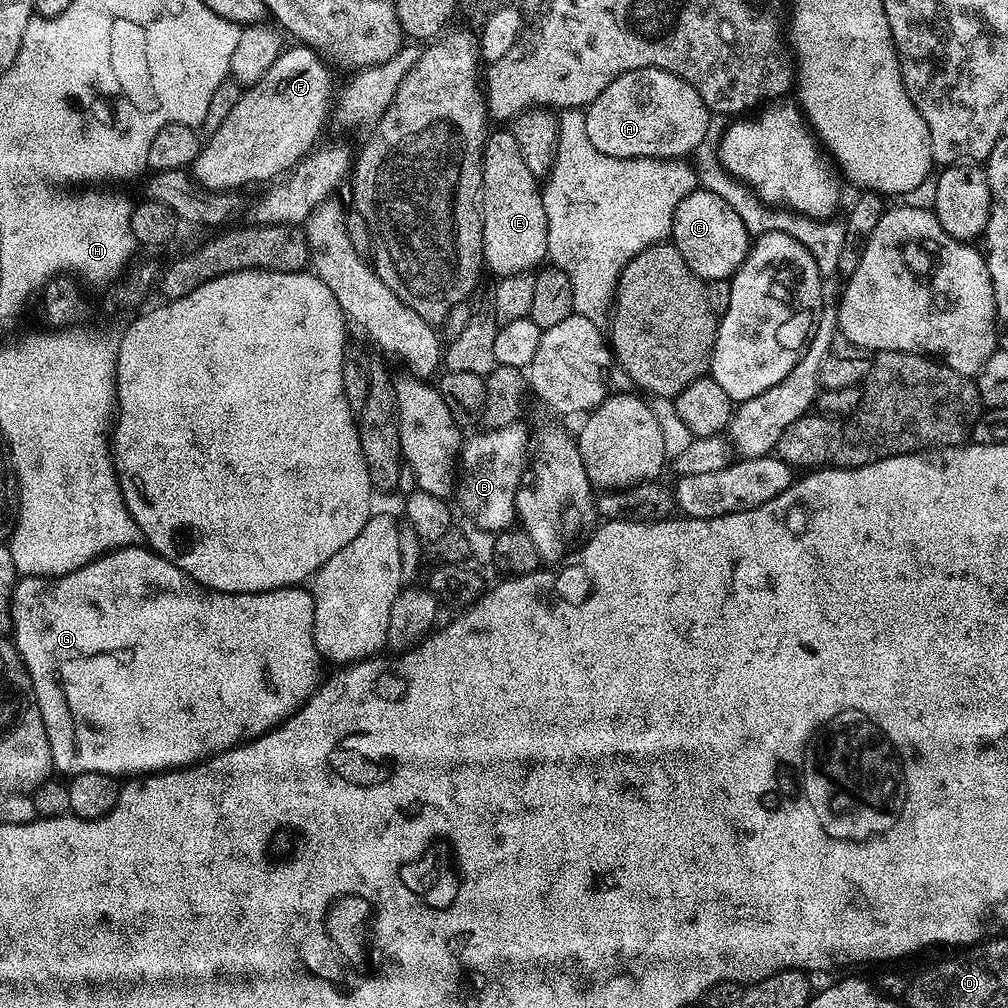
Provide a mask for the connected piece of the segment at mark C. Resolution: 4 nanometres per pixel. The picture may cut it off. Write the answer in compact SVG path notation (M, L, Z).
M697 187L696 191L686 194L678 202L678 210L672 219L670 243L676 247L678 254L686 258L686 266L694 270L701 280L727 280L739 270L750 247L750 237L742 218L734 214L734 206L718 194L707 192Z

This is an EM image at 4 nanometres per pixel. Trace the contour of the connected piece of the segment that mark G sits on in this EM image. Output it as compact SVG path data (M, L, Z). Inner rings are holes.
M147 546L107 552L65 576L25 576L17 579L16 587L12 590L11 624L11 639L24 661L24 669L30 674L38 710L46 726L52 767L57 773L68 772L69 777L83 772L97 772L117 778L132 778L137 774L199 764L218 752L256 740L293 716L322 680L319 672L322 657L310 639L310 592L307 587L275 588L273 592L214 592L202 587L197 580L191 580L182 570L178 570L178 566Z

